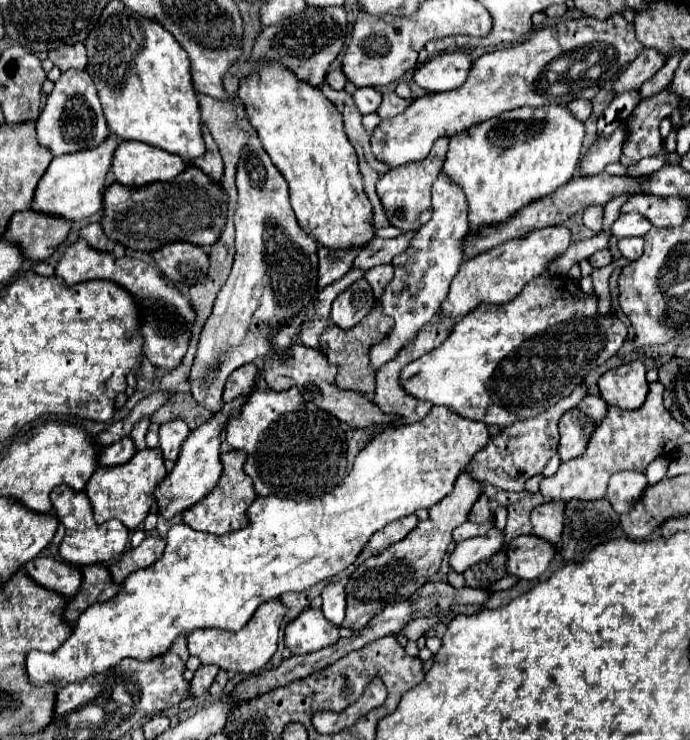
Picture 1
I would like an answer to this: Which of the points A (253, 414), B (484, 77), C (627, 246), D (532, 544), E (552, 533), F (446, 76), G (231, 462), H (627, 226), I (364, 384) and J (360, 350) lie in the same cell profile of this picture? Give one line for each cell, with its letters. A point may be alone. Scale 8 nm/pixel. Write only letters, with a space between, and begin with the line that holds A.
A
B
C
D
E
F
G
H
I J

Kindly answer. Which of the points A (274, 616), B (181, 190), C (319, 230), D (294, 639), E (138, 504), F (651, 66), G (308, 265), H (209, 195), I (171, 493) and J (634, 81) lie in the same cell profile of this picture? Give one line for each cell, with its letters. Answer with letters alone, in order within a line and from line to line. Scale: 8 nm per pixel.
A
B H
C
D
E
F J
G
I

